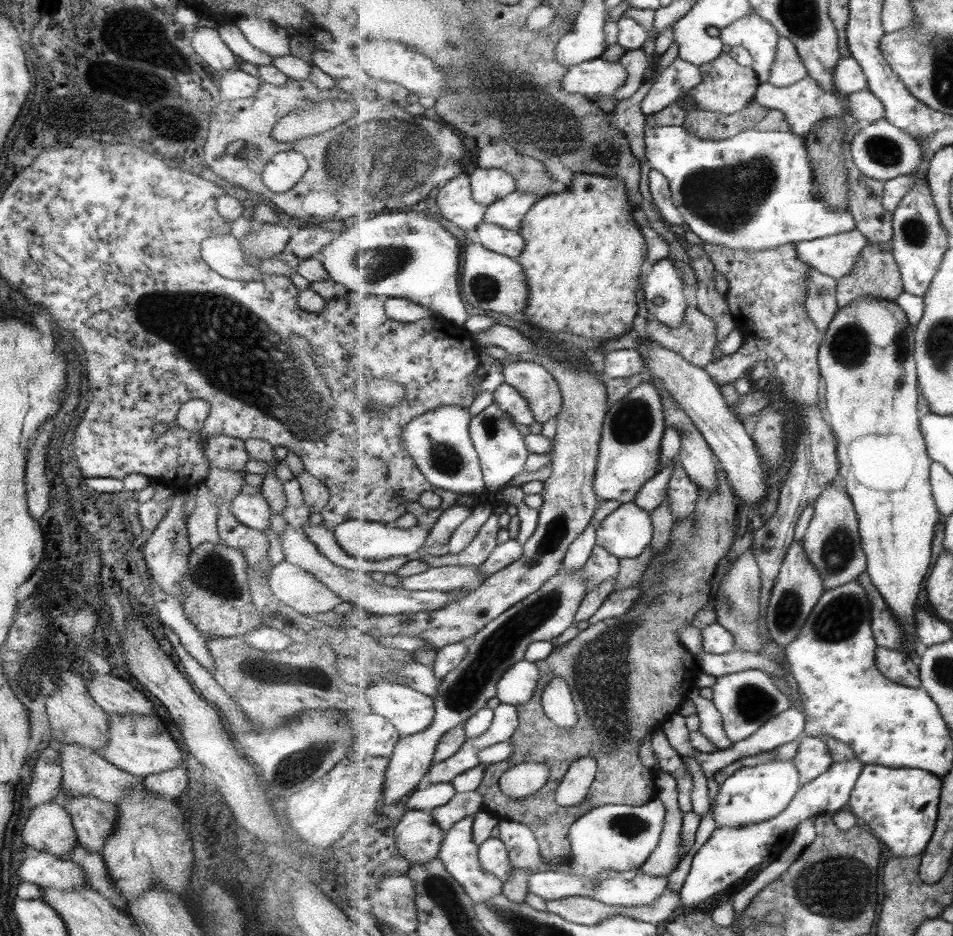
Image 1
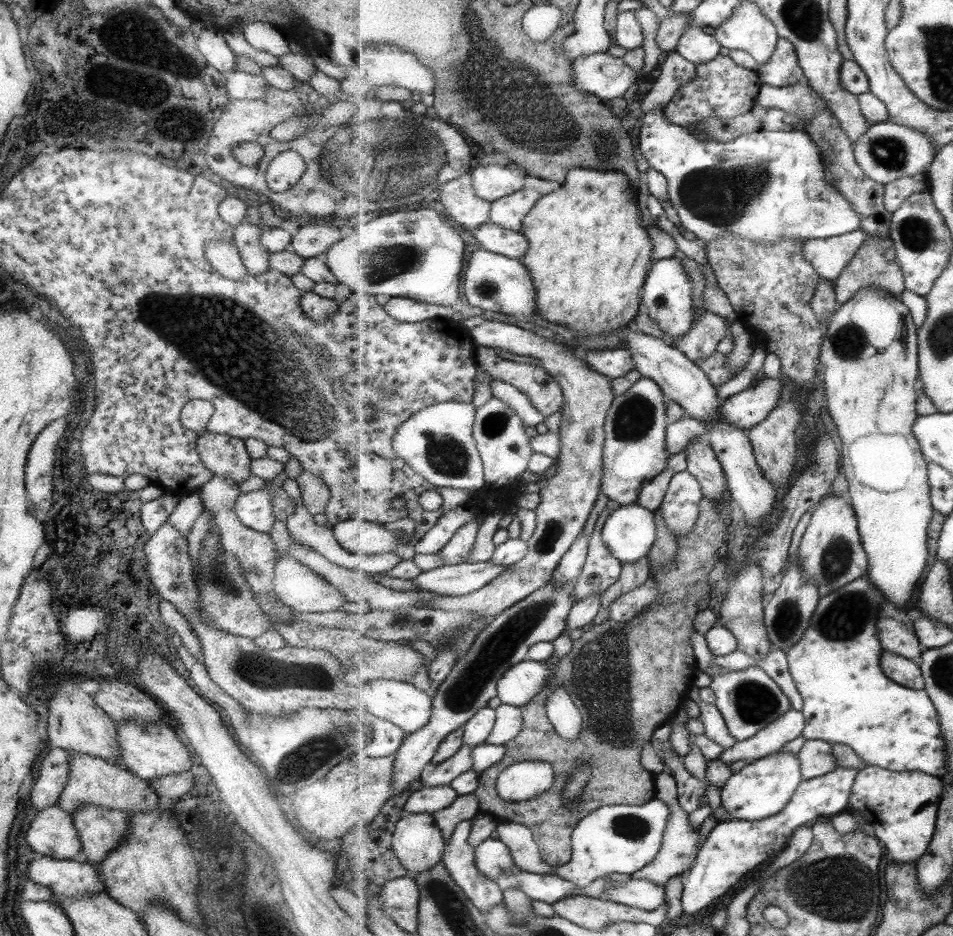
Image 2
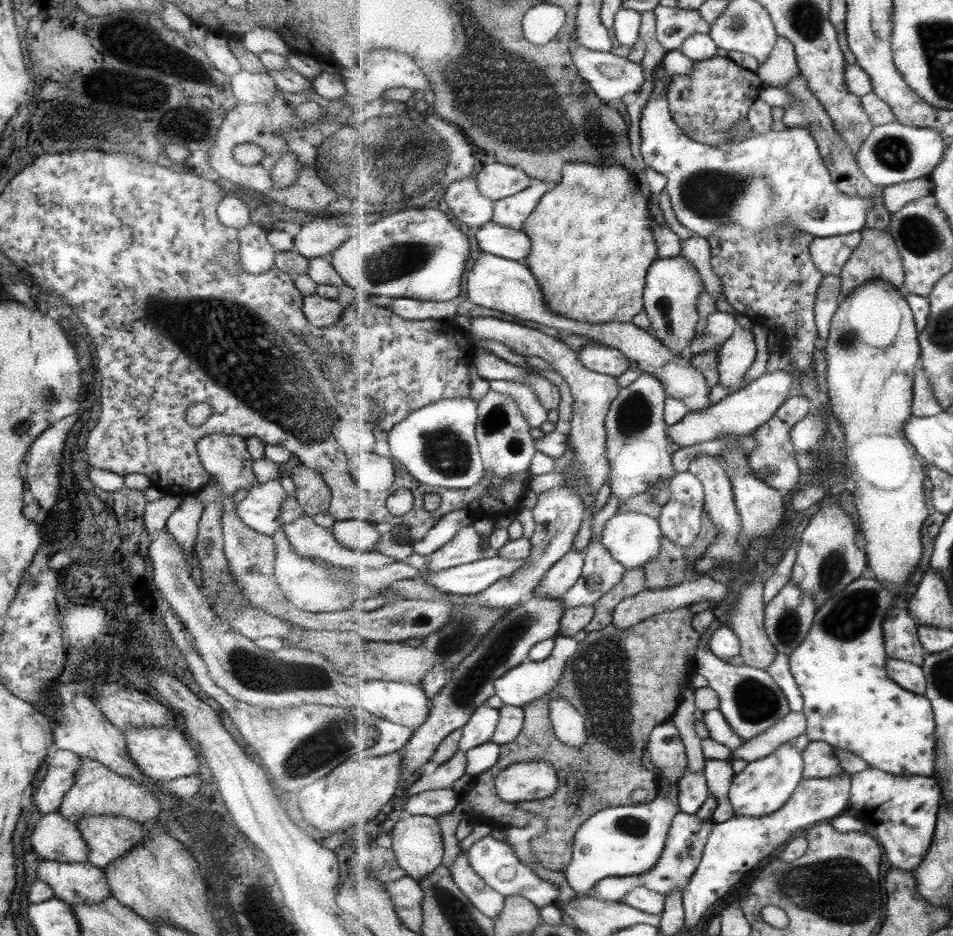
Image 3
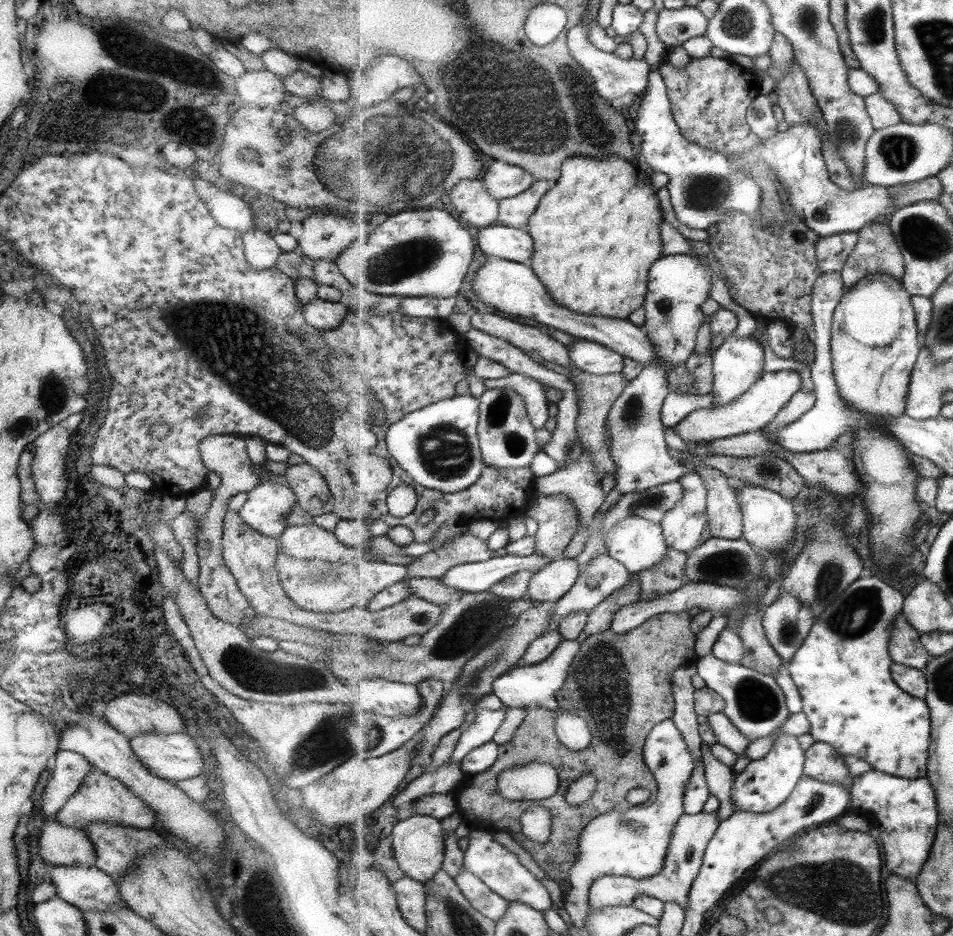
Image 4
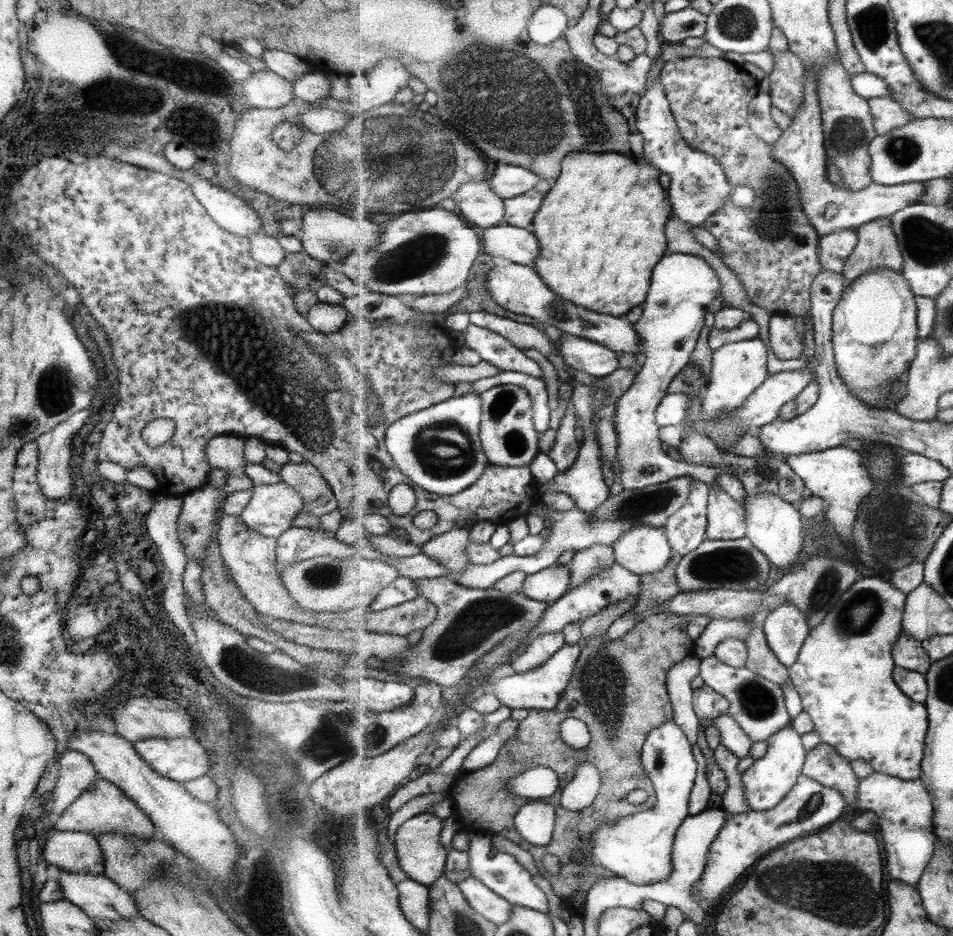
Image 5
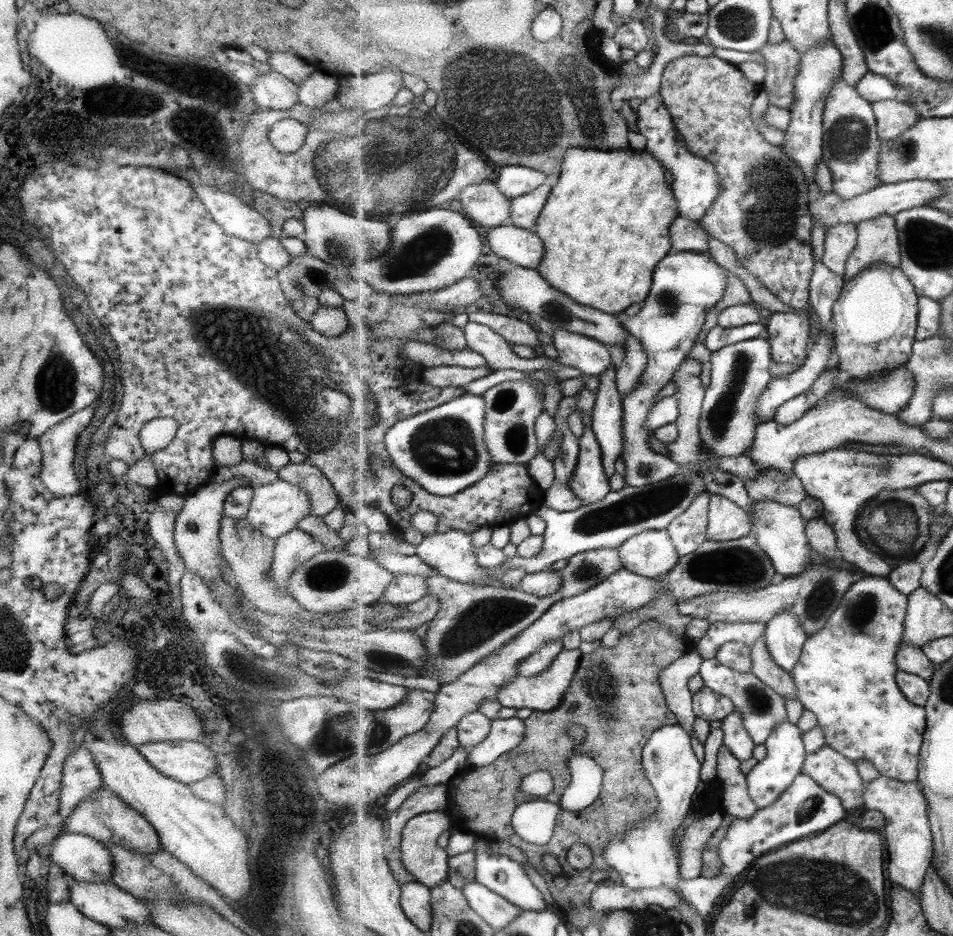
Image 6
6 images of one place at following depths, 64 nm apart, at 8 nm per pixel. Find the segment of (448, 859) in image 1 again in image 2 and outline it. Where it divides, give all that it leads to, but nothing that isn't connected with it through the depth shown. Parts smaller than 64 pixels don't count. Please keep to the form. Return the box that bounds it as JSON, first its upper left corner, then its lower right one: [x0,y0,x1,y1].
[443,820,504,912]

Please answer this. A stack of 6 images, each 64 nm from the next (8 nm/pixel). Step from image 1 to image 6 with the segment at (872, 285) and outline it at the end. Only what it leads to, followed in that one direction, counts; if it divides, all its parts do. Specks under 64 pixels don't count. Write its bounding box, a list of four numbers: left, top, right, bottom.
[845,215,902,278]

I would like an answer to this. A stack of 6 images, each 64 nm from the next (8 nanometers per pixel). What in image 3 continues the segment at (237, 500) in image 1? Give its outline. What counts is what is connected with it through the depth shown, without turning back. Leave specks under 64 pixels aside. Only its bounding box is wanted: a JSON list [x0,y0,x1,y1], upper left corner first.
[235,478,289,536]

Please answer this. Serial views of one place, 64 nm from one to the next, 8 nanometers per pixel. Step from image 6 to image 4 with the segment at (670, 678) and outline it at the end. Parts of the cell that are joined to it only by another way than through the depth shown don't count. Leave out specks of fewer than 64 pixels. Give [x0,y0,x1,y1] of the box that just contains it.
[672,661,702,762]

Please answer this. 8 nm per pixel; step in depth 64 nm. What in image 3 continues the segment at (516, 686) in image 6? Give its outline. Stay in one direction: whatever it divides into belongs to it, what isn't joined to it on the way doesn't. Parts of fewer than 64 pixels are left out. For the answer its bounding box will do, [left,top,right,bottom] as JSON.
[496,636,580,707]

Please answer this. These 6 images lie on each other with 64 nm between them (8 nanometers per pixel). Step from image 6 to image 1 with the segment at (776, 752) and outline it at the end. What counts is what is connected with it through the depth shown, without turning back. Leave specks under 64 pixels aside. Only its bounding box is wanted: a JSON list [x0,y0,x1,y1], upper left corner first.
[711,759,801,829]

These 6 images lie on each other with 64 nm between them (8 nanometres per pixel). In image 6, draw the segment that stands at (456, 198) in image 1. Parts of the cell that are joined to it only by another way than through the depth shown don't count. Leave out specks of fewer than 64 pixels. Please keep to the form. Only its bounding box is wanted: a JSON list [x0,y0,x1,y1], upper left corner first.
[457,181,512,229]

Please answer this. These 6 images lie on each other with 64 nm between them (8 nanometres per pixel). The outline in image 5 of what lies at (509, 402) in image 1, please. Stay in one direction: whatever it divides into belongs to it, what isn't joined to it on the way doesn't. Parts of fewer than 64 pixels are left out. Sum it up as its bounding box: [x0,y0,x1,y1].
[472,372,551,432]

